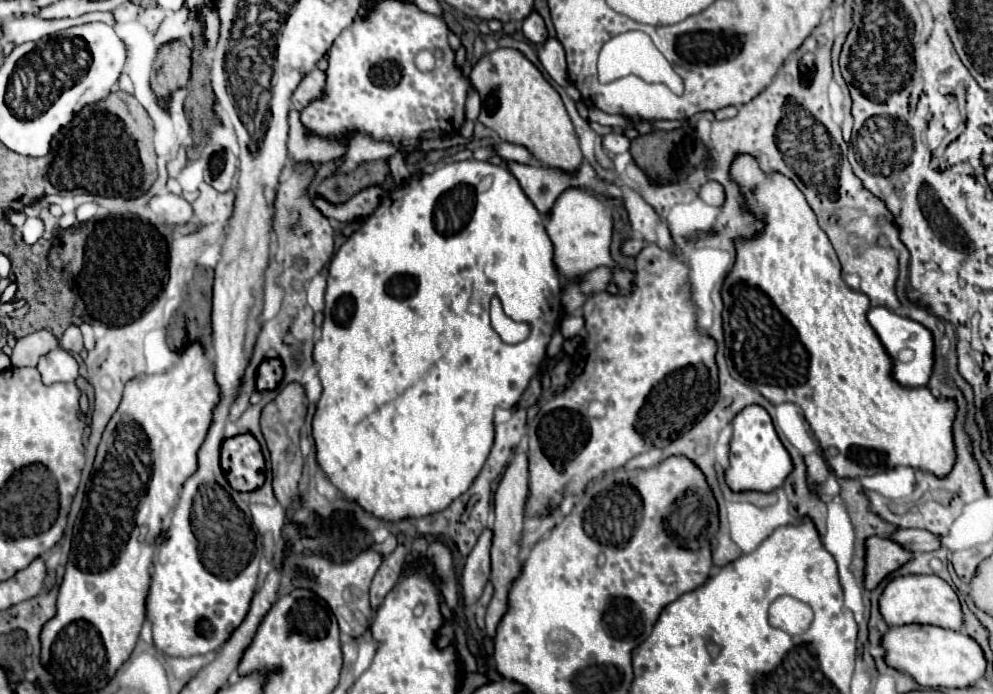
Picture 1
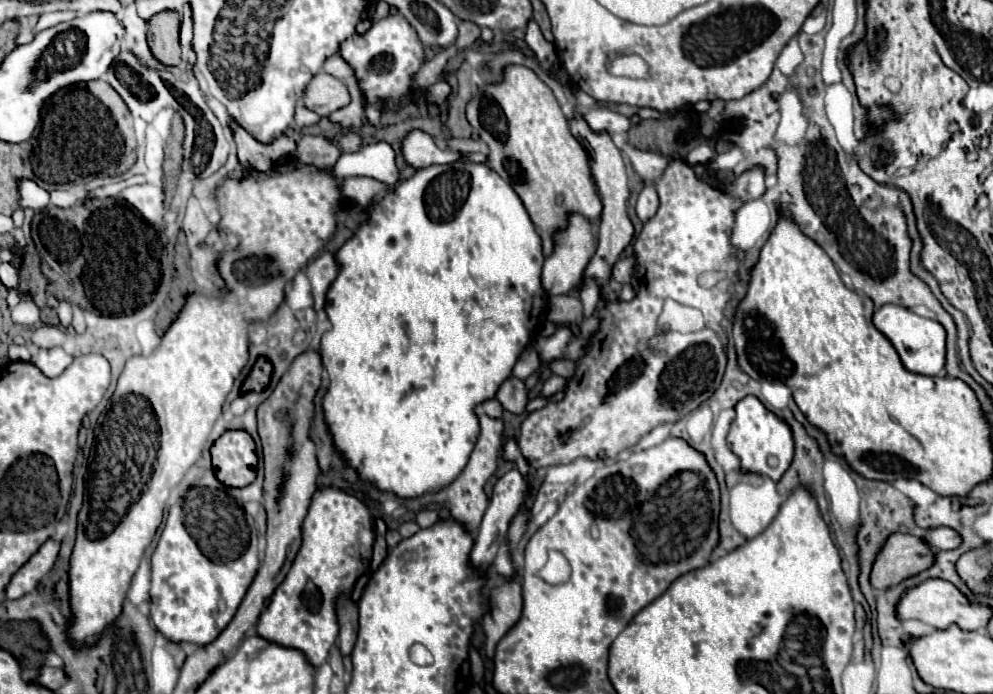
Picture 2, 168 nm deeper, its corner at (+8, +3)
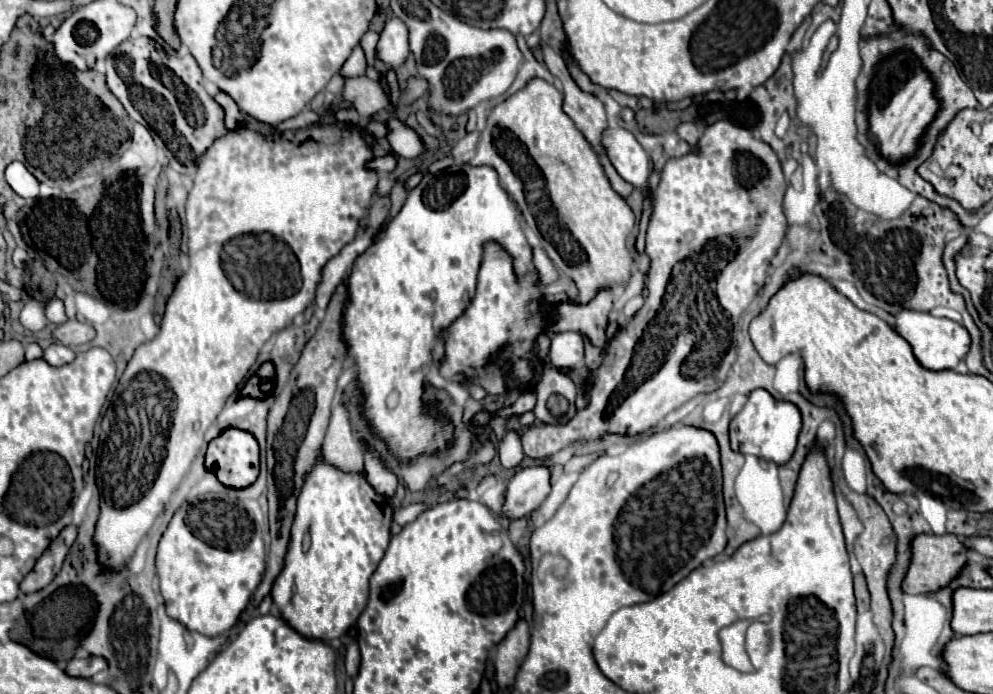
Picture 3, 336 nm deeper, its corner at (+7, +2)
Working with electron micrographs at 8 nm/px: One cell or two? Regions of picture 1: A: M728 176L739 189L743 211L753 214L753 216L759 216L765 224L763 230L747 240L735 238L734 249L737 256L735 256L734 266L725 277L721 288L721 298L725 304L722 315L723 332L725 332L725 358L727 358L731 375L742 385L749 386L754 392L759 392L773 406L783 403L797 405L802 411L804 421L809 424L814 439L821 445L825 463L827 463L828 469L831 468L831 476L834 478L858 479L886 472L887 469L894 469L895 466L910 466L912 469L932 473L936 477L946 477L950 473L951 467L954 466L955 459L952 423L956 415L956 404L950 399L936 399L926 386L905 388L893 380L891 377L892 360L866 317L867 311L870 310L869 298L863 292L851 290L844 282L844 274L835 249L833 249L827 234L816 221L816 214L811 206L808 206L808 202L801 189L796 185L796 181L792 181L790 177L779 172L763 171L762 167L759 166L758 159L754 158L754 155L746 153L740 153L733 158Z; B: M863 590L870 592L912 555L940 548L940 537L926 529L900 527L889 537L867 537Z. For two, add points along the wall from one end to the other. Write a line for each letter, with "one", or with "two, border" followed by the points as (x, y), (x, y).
A: one
B: two, border (889, 537), (901, 545), (912, 554)

